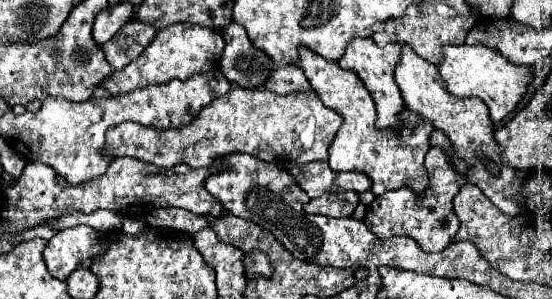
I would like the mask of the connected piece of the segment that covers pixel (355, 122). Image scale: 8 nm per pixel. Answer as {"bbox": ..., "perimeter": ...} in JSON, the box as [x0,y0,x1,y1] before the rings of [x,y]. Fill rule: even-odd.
{"bbox":[297,48,435,196],"perimeter":[[[309,48],[299,50],[297,66],[305,72],[323,104],[343,116],[343,124],[329,146],[329,166],[333,170],[367,174],[373,182],[371,190],[375,196],[385,194],[389,188],[395,190],[401,186],[413,190],[417,196],[423,196],[425,190],[429,190],[425,154],[429,152],[429,136],[435,130],[431,122],[425,122],[419,114],[413,114],[413,110],[403,108],[399,114],[403,126],[381,130],[375,126],[375,102],[355,72],[341,70],[337,62],[329,62],[319,54],[313,54]]]}

